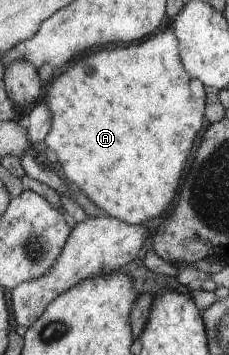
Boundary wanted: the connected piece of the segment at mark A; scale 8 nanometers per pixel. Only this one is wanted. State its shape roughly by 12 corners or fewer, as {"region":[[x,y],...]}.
{"region":[[173,29],[99,49],[40,99],[61,176],[161,215],[203,127]]}

